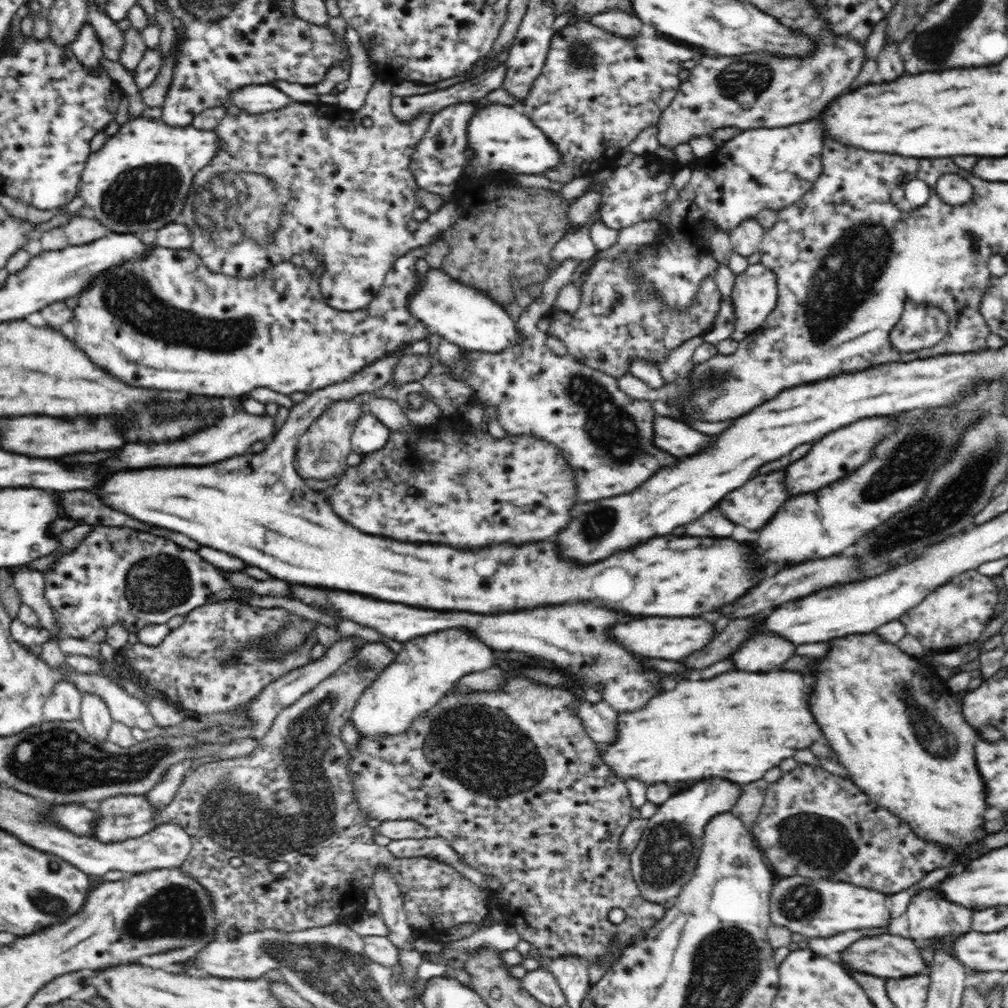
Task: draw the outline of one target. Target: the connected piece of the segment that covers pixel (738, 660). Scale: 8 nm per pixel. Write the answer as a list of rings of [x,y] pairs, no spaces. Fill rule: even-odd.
[[[760,634],[750,638],[740,650],[732,654],[732,662],[736,670],[746,672],[768,672],[774,670],[778,664],[784,662],[784,658],[790,658],[794,652],[794,646],[778,636],[772,634]]]

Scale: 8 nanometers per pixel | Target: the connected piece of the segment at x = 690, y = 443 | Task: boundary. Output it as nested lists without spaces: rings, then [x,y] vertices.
[[[656,416],[653,422],[654,447],[685,459],[705,449],[715,436],[700,433],[683,421],[672,417]]]

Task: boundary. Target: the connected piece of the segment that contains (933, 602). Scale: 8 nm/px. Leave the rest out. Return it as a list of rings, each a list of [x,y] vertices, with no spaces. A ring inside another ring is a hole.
[[[970,569],[927,594],[899,620],[906,627],[907,635],[914,636],[928,651],[944,646],[956,648],[956,644],[974,644],[992,618],[996,617],[994,608],[998,591],[994,577],[984,576],[978,569]]]

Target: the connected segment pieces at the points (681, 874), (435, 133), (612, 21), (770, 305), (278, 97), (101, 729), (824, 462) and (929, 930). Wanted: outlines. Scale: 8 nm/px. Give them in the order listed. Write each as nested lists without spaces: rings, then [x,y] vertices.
[[[710,778],[696,782],[682,794],[674,792],[658,806],[651,818],[647,818],[640,842],[629,854],[630,870],[644,899],[668,904],[678,897],[683,886],[693,877],[707,822],[715,814],[731,811],[740,793],[732,782]]]
[[[475,102],[462,103],[442,108],[431,116],[426,134],[418,142],[410,165],[418,188],[446,197],[459,189],[468,148],[467,124],[476,109]]]
[[[620,9],[596,13],[589,18],[589,21],[608,33],[627,38],[627,40],[632,40],[636,35],[639,35],[643,24],[636,15]]]
[[[760,262],[751,264],[744,273],[735,277],[731,292],[734,322],[730,337],[741,341],[773,311],[778,287],[776,274]]]
[[[255,84],[235,90],[228,98],[227,105],[236,105],[250,114],[260,114],[284,108],[292,101],[293,99],[288,94],[274,85]]]
[[[82,692],[80,710],[80,721],[88,733],[102,743],[108,741],[108,731],[113,720],[104,699],[92,693]]]
[[[889,416],[863,418],[832,431],[813,443],[805,456],[784,468],[783,483],[790,498],[823,489],[825,486],[843,479],[849,472],[859,469],[865,464],[868,457],[871,457],[872,448],[876,446],[878,438],[892,430],[890,422],[892,420]]]
[[[932,888],[922,889],[910,900],[906,911],[910,922],[910,936],[917,943],[928,938],[958,936],[971,930],[972,910],[938,896]]]

